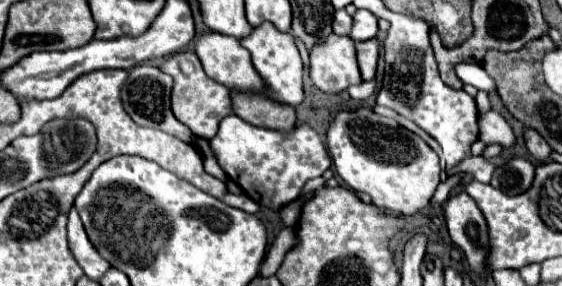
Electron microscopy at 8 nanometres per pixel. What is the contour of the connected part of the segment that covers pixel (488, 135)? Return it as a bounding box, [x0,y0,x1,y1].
[478,110,516,148]

